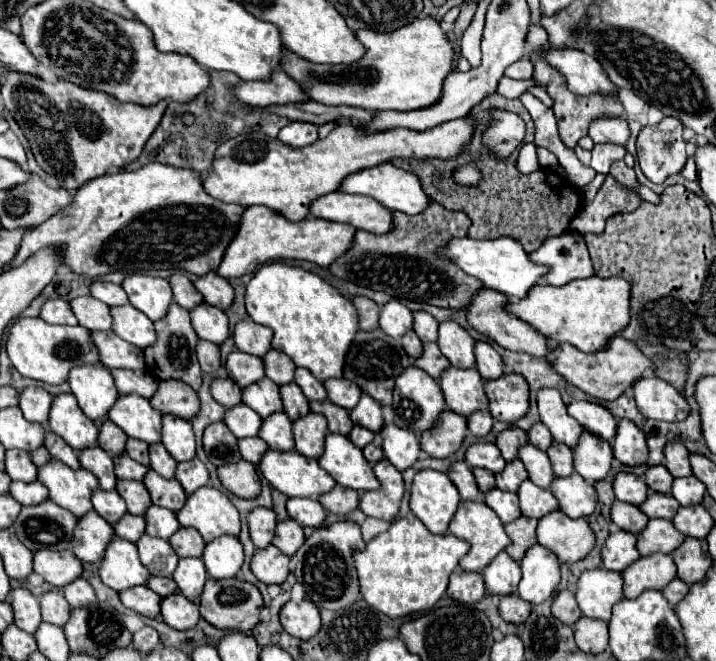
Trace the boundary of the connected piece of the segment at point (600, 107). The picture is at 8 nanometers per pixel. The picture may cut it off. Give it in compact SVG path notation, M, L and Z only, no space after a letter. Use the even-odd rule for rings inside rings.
M535 60L533 66L535 66L533 80L535 80L541 88L545 88L547 94L551 96L551 100L553 100L553 112L555 112L555 118L557 118L557 124L559 124L559 136L561 136L561 140L563 140L563 144L565 144L567 148L575 148L577 142L579 142L579 138L587 136L589 126L591 126L593 120L603 118L603 116L605 116L605 118L609 118L609 116L611 116L611 118L617 118L617 116L623 116L623 114L625 114L625 108L623 108L623 104L621 104L621 100L619 100L619 94L617 94L617 96L615 96L615 92L613 92L613 94L607 94L607 100L585 100L583 96L569 92L567 86L563 84L559 72L547 68L547 64L543 64L543 60Z

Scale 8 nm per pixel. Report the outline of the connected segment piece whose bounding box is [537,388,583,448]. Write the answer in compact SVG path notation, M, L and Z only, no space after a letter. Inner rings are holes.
M543 388L543 392L537 394L539 414L541 422L551 430L553 438L557 442L567 444L569 448L575 448L579 442L579 436L583 434L581 424L567 414L567 406L555 388Z

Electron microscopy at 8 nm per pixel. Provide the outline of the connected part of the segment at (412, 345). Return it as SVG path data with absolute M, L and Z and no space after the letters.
M411 330L411 332L407 332L407 336L403 336L403 348L405 348L405 352L411 356L411 358L419 358L421 354L423 354L423 344L421 344L421 340L419 340L419 336Z

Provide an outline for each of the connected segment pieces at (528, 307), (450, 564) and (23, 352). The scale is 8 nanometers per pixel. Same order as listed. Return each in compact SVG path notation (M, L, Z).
M579 278L571 280L565 286L543 286L535 284L525 298L519 302L509 302L505 310L519 320L533 326L547 340L567 342L581 352L603 350L611 336L621 334L629 324L629 290L631 284L625 278Z
M399 518L391 522L391 528L371 542L365 550L355 552L357 574L361 594L375 610L401 618L415 612L431 610L447 590L451 572L459 566L459 560L469 552L469 544L453 534L433 534L419 518Z
M19 318L9 332L7 354L11 364L27 378L45 384L63 384L75 366L101 364L99 350L91 338L91 332L83 326L51 326L41 318Z

